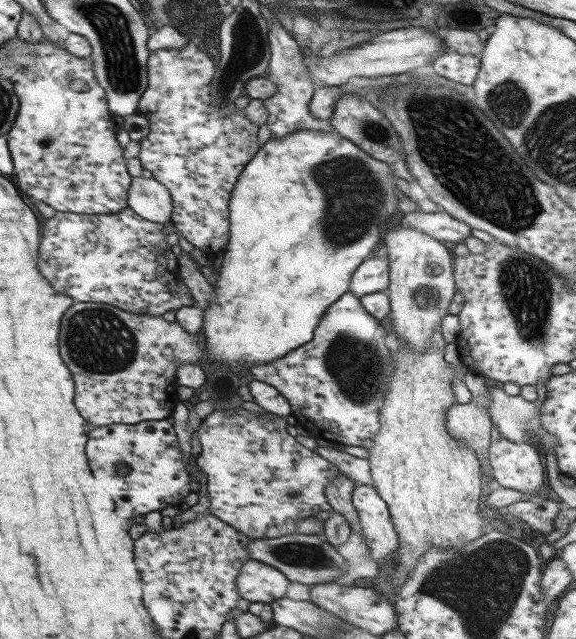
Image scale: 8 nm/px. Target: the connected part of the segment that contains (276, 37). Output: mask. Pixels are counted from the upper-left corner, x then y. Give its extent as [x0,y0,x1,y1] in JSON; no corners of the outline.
[264,22,335,138]

